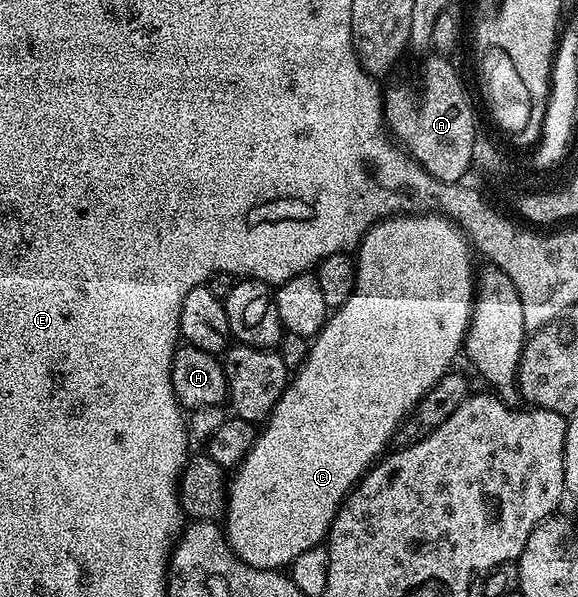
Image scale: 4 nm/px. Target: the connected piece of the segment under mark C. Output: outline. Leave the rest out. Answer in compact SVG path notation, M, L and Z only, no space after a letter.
M424 211L414 215L387 217L378 221L364 236L357 246L355 262L355 286L349 299L338 306L328 316L322 331L310 342L307 357L298 369L294 370L289 384L274 411L265 424L258 430L253 447L243 456L243 464L234 470L227 491L227 512L225 514L225 532L231 543L231 550L238 555L246 565L254 569L278 569L290 566L305 551L323 545L335 516L343 508L347 494L363 480L364 473L376 464L388 452L387 444L396 440L400 425L414 413L419 401L447 373L452 372L455 356L460 356L467 340L467 329L471 325L471 312L475 306L475 286L477 284L477 269L471 266L472 246L469 244L462 229L446 217Z

